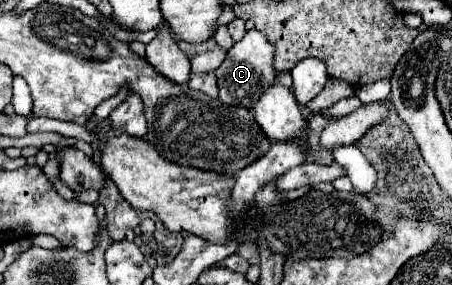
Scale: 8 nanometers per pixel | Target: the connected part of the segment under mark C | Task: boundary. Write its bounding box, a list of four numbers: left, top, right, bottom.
[217,29,275,109]

